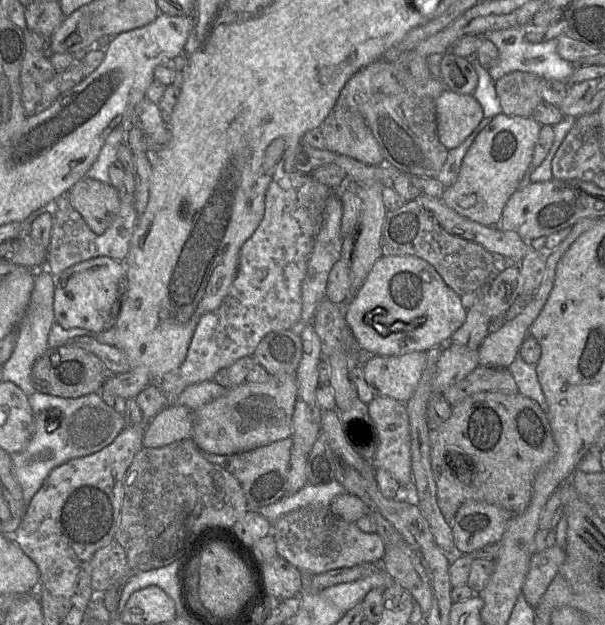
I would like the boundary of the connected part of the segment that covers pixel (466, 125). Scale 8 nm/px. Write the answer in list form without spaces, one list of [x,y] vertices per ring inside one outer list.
[[[445,89],[436,102],[437,132],[448,149],[458,147],[484,118],[480,103],[472,95]]]

